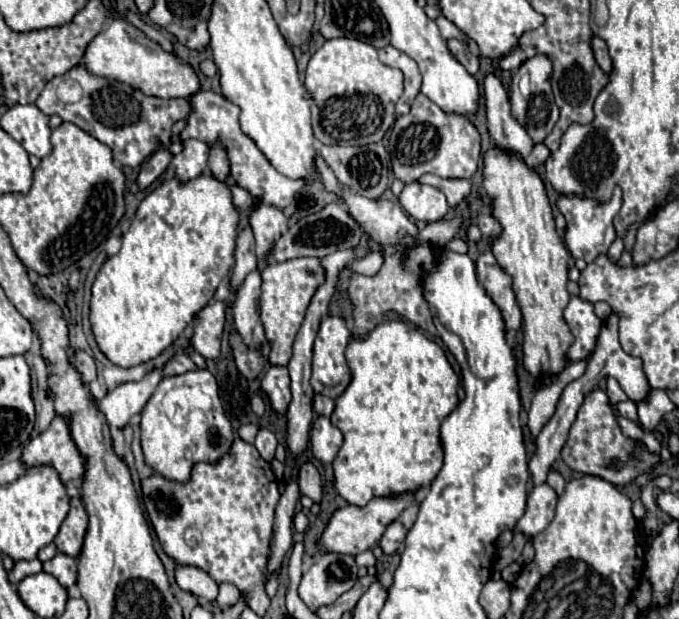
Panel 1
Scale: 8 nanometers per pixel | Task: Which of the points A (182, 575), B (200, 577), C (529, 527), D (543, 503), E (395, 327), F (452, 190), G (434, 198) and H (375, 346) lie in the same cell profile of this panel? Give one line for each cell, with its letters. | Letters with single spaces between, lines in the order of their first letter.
A B
C D
E H
F
G

